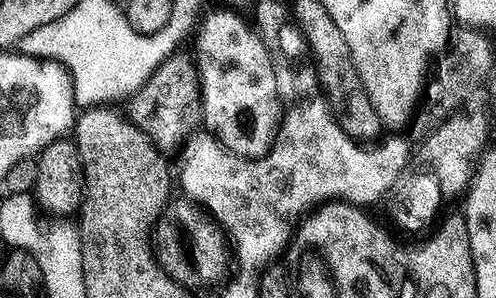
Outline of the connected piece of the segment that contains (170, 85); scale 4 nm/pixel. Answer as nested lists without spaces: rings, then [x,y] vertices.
[[[183,53],[171,56],[159,70],[151,76],[140,92],[131,96],[130,118],[152,138],[155,147],[165,153],[175,152],[189,135],[201,126],[200,90],[194,63]]]

